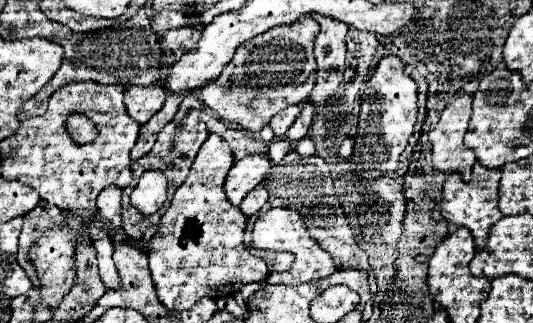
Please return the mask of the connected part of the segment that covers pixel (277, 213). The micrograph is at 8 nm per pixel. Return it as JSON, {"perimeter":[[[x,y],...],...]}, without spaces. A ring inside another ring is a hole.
{"perimeter":[[[275,207],[265,211],[263,215],[257,217],[255,225],[251,233],[251,246],[263,250],[280,250],[280,248],[288,248],[287,251],[295,253],[295,261],[293,267],[289,271],[283,273],[269,273],[265,283],[287,283],[287,285],[297,285],[297,283],[305,283],[305,281],[313,281],[313,279],[323,279],[327,275],[331,275],[335,271],[335,263],[329,257],[327,251],[323,251],[311,237],[309,233],[301,233],[305,231],[301,217],[297,211],[287,209],[287,207]]]}

